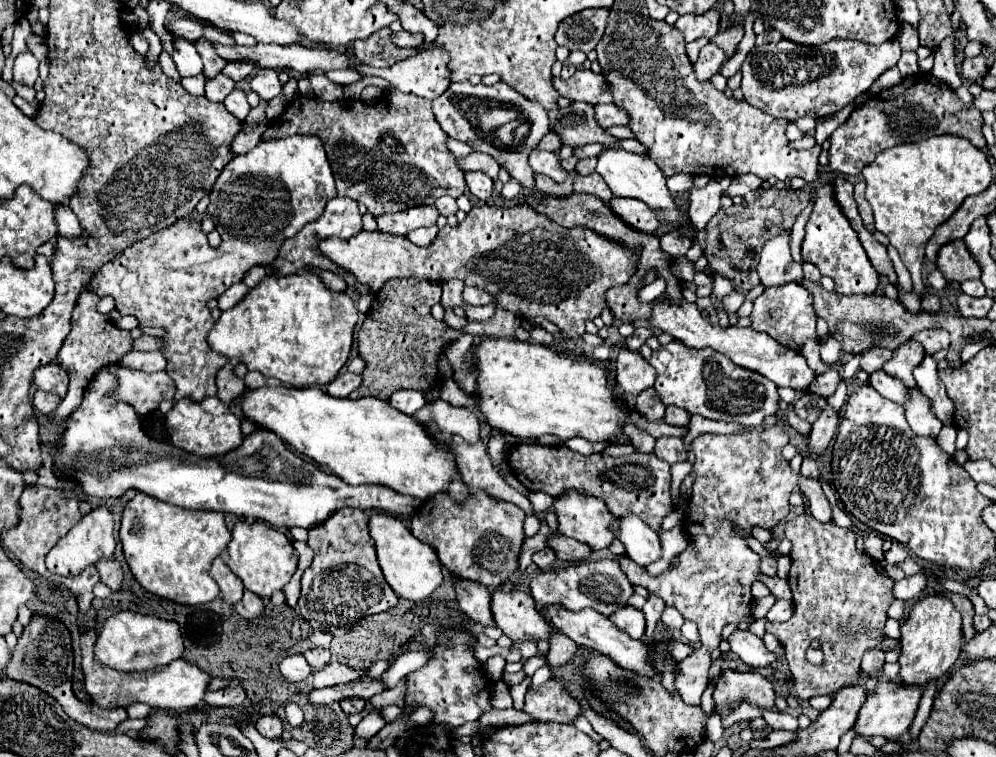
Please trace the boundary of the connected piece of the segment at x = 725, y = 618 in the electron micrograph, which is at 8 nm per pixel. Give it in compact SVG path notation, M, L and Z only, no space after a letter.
M780 424L768 430L750 428L744 434L698 436L692 444L696 454L696 462L692 464L694 484L688 500L690 508L684 516L690 544L680 554L678 564L658 576L650 576L644 566L638 566L628 556L620 558L620 566L632 584L644 586L650 594L660 596L666 606L676 608L686 620L698 624L702 646L678 662L676 668L676 688L686 704L700 704L700 696L709 683L711 652L720 644L722 628L726 624L754 622L750 594L754 580L764 582L772 594L790 602L788 579L764 576L758 568L760 556L752 552L746 538L738 534L752 534L754 526L774 528L782 518L786 518L790 510L788 496L800 480L800 474L796 474L782 458L782 448L786 444L788 434Z

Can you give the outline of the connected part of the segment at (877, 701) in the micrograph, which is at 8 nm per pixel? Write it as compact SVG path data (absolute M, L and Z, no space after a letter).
M880 680L876 692L868 694L868 700L860 710L860 716L858 716L856 726L854 726L856 736L860 736L864 740L868 740L872 736L884 736L884 738L900 736L902 732L906 732L910 728L910 724L916 716L920 698L922 698L922 688L906 688L906 686L900 686L900 684L890 682L890 680L888 682Z

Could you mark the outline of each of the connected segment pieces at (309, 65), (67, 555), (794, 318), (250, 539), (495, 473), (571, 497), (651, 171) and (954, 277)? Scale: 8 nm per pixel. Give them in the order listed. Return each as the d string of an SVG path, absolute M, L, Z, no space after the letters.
M214 42L214 50L218 50L218 54L226 60L226 62L252 62L260 68L274 68L274 70L282 70L282 68L290 68L298 74L306 74L310 70L342 70L342 68L350 68L348 66L348 56L340 54L336 50L316 50L316 48L306 48L306 46L262 46L262 44L254 44L254 46L224 46L224 44L216 44Z
M100 506L100 508L84 514L82 520L50 550L50 554L46 556L46 568L60 576L76 576L86 566L96 564L98 558L114 556L116 540L112 536L114 536L114 516L108 508Z
M790 282L790 284L784 284L784 286L766 288L754 300L754 310L752 310L750 320L752 320L754 330L766 332L774 340L778 340L782 346L798 350L806 358L808 366L812 368L812 372L816 376L830 370L830 366L820 360L820 340L816 336L816 320L818 318L816 318L814 308L812 308L812 294L804 286L800 286L796 282Z
M236 522L232 528L232 540L226 548L226 564L244 582L246 590L258 594L260 598L270 598L272 592L282 590L292 578L298 564L298 552L294 552L284 532L268 526L266 522Z
M452 436L448 448L450 452L456 452L458 470L462 474L462 480L470 488L470 494L476 490L484 490L490 498L512 502L520 506L524 512L532 514L530 500L504 482L500 470L494 468L494 462L490 460L486 444L482 440L466 444L460 436Z
M562 492L556 496L552 512L558 518L560 534L588 544L592 550L608 548L616 538L608 530L608 526L614 522L614 516L598 498L578 492Z
M604 150L604 152L598 156L596 172L604 178L604 182L608 184L608 188L612 190L614 196L618 196L618 198L636 198L636 200L642 200L644 204L648 204L648 208L654 208L654 212L658 212L658 216L660 216L662 222L680 228L680 230L682 230L682 236L688 236L692 242L696 240L692 228L688 228L690 220L684 218L684 214L680 214L680 210L678 210L678 206L676 206L672 194L670 194L668 188L666 188L666 178L664 178L664 174L660 172L660 168L658 168L648 156L634 154L634 152L626 152L626 150Z
M952 240L938 250L936 268L942 272L946 282L964 282L980 276L976 260L970 256L962 240Z

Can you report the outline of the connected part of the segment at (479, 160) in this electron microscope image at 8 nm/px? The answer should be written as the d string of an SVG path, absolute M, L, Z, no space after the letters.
M472 152L472 154L464 156L464 158L456 158L456 164L458 164L458 168L460 168L464 174L466 174L466 172L476 172L476 170L480 170L480 172L488 174L490 178L498 178L498 170L500 170L500 166L496 164L496 160L492 160L490 156L482 154L482 152Z

